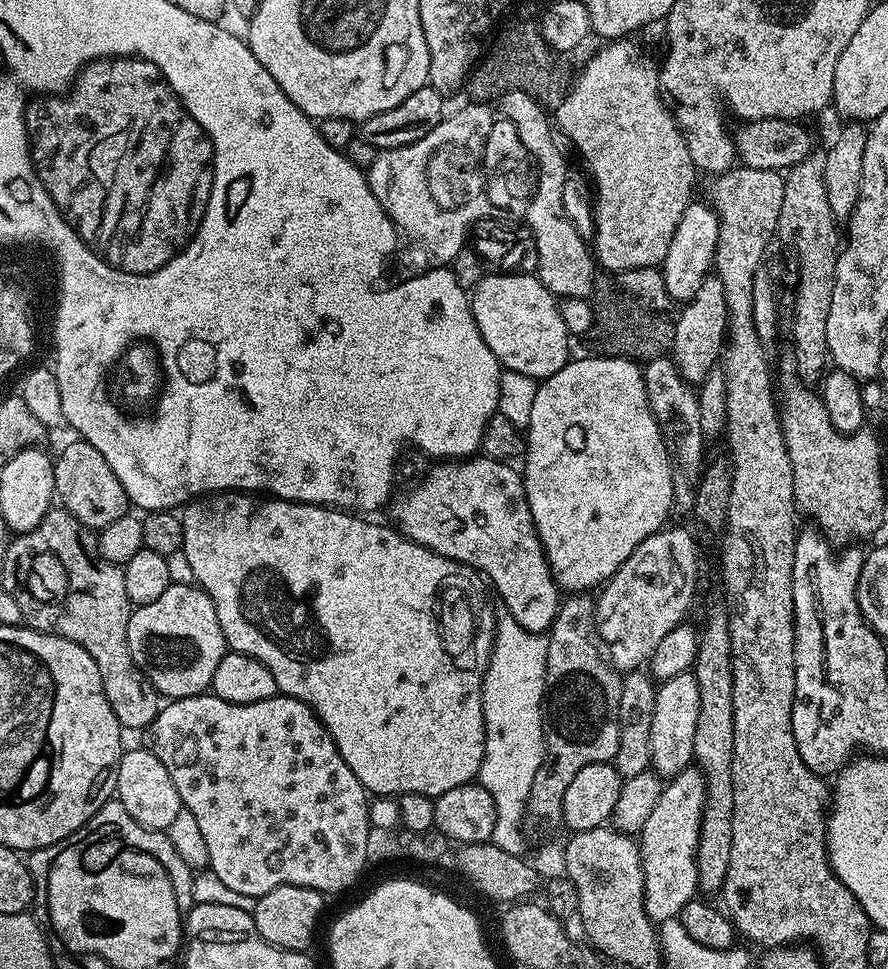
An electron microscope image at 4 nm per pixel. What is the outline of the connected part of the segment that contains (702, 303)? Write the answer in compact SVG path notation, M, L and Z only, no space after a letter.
M710 274L698 286L698 294L683 305L680 317L676 316L674 323L674 342L670 349L671 359L675 360L681 376L689 385L699 386L710 370L721 363L726 351L726 337L728 335L728 307L724 297L724 287L719 276Z

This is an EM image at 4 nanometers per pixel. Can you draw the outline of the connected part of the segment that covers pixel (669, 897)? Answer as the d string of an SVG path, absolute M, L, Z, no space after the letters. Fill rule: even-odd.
M690 766L667 781L658 802L649 817L646 818L643 830L638 834L640 860L643 862L644 905L647 916L655 924L679 917L684 905L697 897L700 887L697 878L696 852L697 844L700 841L701 814L704 811L704 802L704 775L701 774L699 767Z

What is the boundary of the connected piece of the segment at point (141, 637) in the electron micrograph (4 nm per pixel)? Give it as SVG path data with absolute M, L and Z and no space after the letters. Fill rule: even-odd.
M171 584L154 602L133 607L132 617L126 630L126 642L130 646L130 654L134 662L146 674L146 678L156 687L161 697L181 700L187 696L199 696L207 693L212 687L214 670L218 670L218 662L222 662L226 645L222 626L218 626L218 614L214 610L214 602L203 588L196 584Z

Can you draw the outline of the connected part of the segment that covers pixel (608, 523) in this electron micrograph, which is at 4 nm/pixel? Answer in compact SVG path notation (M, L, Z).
M600 354L600 356L584 356L581 360L572 358L566 366L562 366L562 370L558 370L558 374L554 374L548 380L539 381L534 394L534 410L530 414L530 422L526 429L526 455L523 457L523 464L524 489L540 545L544 547L544 556L548 559L548 565L557 585L568 594L584 594L592 590L588 588L599 589L619 570L622 562L626 562L626 558L634 554L634 550L647 536L653 536L669 523L668 515L674 512L676 502L674 461L668 455L664 435L658 426L656 415L650 408L643 367L637 361L627 360L625 357Z

